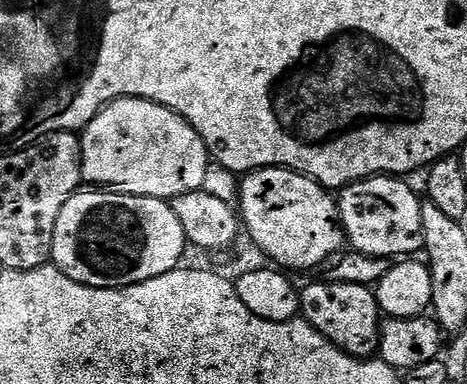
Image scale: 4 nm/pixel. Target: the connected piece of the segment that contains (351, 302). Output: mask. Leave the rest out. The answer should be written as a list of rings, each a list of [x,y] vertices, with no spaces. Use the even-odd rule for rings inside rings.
[[[322,282],[301,287],[299,294],[299,315],[335,348],[347,356],[372,358],[377,355],[382,313],[371,287]]]

